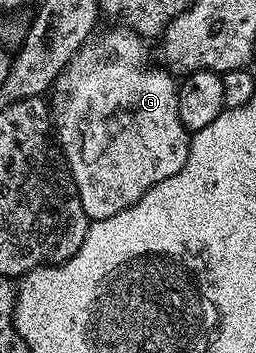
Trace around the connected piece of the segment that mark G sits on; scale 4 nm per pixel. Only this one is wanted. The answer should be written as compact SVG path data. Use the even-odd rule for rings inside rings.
M121 26L111 30L115 31L107 31L104 35L96 34L90 41L84 43L81 50L69 61L67 68L55 78L55 85L49 92L49 106L53 116L53 127L57 132L57 142L67 158L67 164L73 173L73 181L77 185L77 193L81 197L81 205L88 220L91 221L113 217L121 213L121 209L129 209L129 205L138 201L150 187L173 177L173 173L181 170L191 152L191 135L179 119L179 83L176 76L166 66L154 67L151 64L151 55L147 52L148 40L138 35L136 31L128 31L126 27Z

